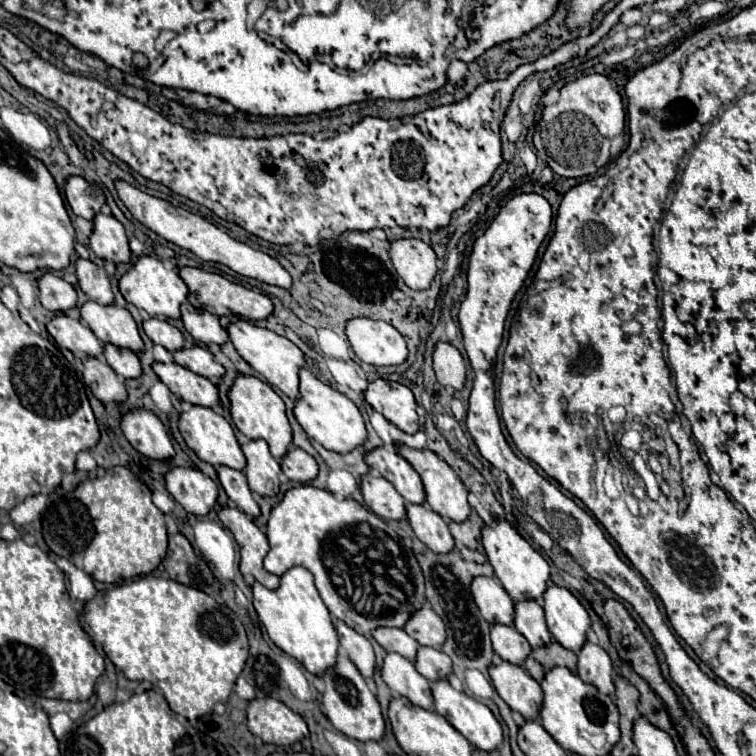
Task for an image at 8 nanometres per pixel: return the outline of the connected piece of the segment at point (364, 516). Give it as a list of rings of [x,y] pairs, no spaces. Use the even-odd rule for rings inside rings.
[[[312,484],[290,488],[270,512],[266,536],[270,542],[270,552],[264,558],[264,568],[276,576],[284,574],[292,566],[308,568],[314,574],[316,588],[330,614],[338,620],[344,620],[360,634],[368,636],[372,628],[378,626],[402,628],[408,616],[416,608],[424,606],[424,574],[420,572],[412,550],[402,544],[390,522],[382,520],[374,512],[368,512],[352,498],[338,500],[328,490],[316,488]]]

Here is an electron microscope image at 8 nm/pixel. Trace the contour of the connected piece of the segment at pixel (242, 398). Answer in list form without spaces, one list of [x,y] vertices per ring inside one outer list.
[[[236,376],[228,392],[228,398],[230,398],[230,414],[232,414],[236,428],[250,440],[256,440],[256,438],[266,440],[272,456],[280,460],[292,444],[292,428],[288,424],[282,398],[266,382],[254,376]]]

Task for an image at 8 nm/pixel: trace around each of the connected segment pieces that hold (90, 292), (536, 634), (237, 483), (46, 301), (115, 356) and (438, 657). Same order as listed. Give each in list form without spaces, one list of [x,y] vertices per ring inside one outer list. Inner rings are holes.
[[[78,258],[76,260],[76,276],[78,276],[78,284],[80,284],[82,292],[90,300],[96,300],[100,304],[112,304],[114,302],[110,280],[106,278],[104,268],[96,266],[92,260]]]
[[[532,598],[514,602],[514,626],[522,636],[526,636],[530,646],[548,644],[548,640],[552,640],[550,632],[546,628],[544,610]]]
[[[218,466],[216,472],[218,472],[222,488],[226,490],[226,494],[234,502],[234,506],[240,508],[242,512],[246,512],[248,516],[258,516],[260,508],[258,508],[256,500],[252,498],[252,492],[248,488],[244,472],[228,468],[228,466]]]
[[[44,272],[38,278],[38,290],[40,290],[42,306],[52,312],[64,312],[64,310],[76,306],[74,286],[52,272]]]
[[[104,344],[104,358],[106,362],[112,366],[112,370],[116,374],[120,374],[122,378],[138,378],[142,374],[140,368],[140,360],[136,358],[136,354],[128,348],[118,348],[114,344]]]
[[[422,646],[418,648],[416,654],[416,662],[414,662],[416,670],[428,678],[428,680],[438,680],[438,678],[446,678],[452,672],[452,660],[448,658],[448,654],[432,648],[432,646]]]

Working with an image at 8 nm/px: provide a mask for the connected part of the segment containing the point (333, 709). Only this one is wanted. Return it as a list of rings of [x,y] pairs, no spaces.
[[[338,654],[336,664],[330,666],[324,674],[324,692],[322,692],[322,706],[324,714],[332,722],[332,726],[346,734],[348,738],[366,742],[366,740],[380,740],[384,736],[384,718],[380,712],[380,704],[376,696],[370,692],[370,688],[364,682],[364,676],[358,672],[358,668],[352,664],[352,660],[346,654]]]

